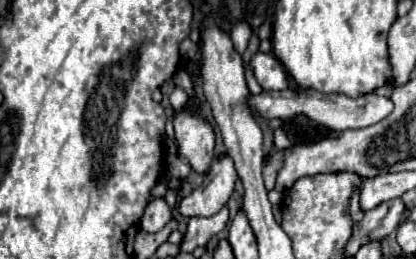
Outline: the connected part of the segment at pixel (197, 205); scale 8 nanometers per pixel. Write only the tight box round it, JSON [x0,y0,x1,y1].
[177,156,237,218]

